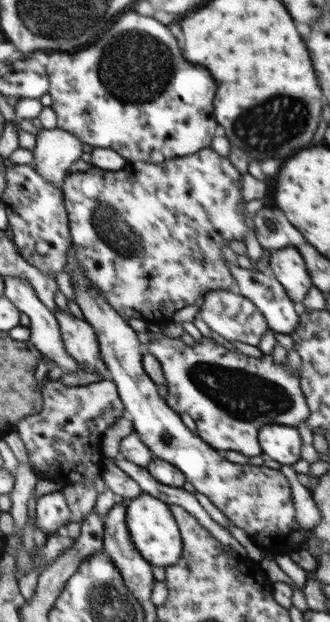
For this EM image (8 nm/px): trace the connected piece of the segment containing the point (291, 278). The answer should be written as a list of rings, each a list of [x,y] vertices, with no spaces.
[[[289,246],[274,250],[270,255],[270,267],[276,280],[286,289],[291,301],[294,301],[296,311],[301,312],[303,299],[313,287],[301,255],[297,255],[297,251]]]

